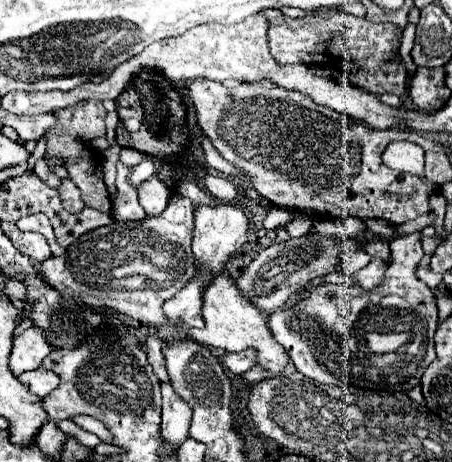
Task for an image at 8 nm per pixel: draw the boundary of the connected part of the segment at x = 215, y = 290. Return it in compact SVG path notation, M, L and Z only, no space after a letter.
M219 274L203 292L203 320L203 330L189 328L191 338L199 344L205 344L209 348L221 348L225 352L241 352L253 348L257 352L257 366L269 370L271 376L281 376L285 366L291 362L289 354L285 354L285 348L273 338L267 326L267 316L257 312L257 308L253 308L253 304L239 294L233 278L227 274Z

